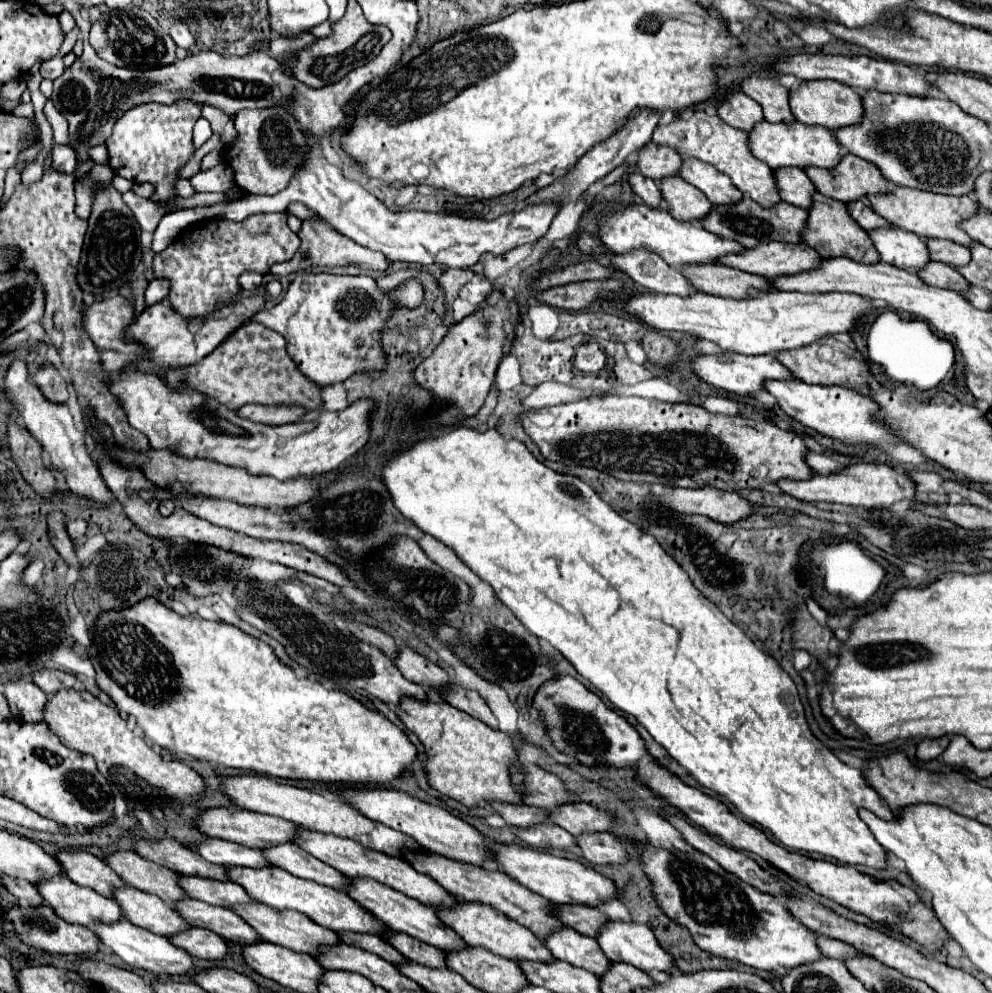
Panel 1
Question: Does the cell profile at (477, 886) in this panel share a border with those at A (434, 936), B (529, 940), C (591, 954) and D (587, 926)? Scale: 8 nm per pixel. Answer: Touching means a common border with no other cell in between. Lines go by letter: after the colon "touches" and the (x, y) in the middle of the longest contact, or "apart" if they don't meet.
A: apart
B: touches (506, 916)
C: touches (553, 931)
D: touches (555, 915)

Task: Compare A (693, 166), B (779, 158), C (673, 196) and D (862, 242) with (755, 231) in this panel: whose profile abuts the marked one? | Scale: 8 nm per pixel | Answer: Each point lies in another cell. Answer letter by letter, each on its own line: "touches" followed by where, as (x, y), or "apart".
A: touches (728, 203)
B: apart
C: touches (706, 213)
D: touches (804, 227)

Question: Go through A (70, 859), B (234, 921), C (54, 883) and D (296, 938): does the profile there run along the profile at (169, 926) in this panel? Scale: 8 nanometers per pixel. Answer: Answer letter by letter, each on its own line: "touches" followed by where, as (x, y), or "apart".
A: touches (116, 889)
B: touches (180, 915)
C: touches (117, 905)
D: apart

